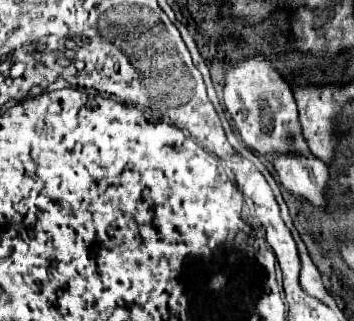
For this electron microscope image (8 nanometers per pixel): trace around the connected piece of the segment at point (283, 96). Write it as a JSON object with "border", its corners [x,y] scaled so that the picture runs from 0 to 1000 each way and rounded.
{"border":[[[701,178],[638,221],[633,327],[655,358],[695,458],[729,470],[757,508],[791,483],[876,477],[842,377],[842,340],[819,265],[774,221],[757,184]]]}

